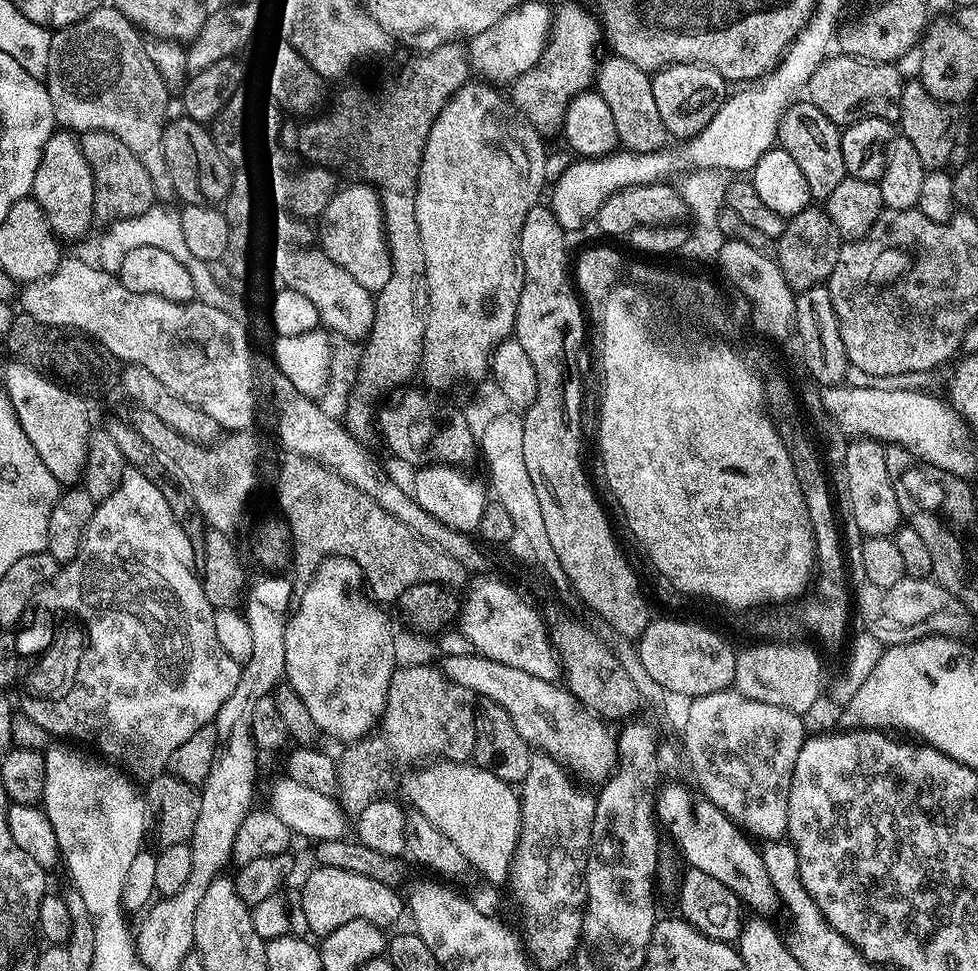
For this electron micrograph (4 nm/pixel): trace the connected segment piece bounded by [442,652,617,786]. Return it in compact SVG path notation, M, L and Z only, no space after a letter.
M476 652L443 657L442 671L450 682L458 682L458 686L466 686L466 690L477 697L502 706L529 749L554 758L577 781L600 786L616 771L617 737L608 729L611 727L595 712L588 711L567 687L534 678L534 674L518 670L518 666L506 666Z

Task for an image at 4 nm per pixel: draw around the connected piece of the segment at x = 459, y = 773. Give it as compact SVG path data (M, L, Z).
M441 759L427 765L424 772L424 800L414 804L415 811L426 814L458 850L468 859L473 869L478 868L492 884L507 885L512 858L516 855L516 843L520 837L520 797L517 789L490 774L485 768L476 767L475 763L456 763Z

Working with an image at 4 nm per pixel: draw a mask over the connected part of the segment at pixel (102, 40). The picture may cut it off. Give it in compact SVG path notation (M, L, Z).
M115 6L98 7L86 18L71 24L69 28L58 28L52 32L46 83L57 125L76 134L85 132L114 134L114 138L122 141L133 152L134 158L142 162L156 191L155 199L164 202L164 199L170 196L166 160L163 158L162 150L170 91L163 84L154 63L150 62L145 43L145 37L141 35L136 25L131 24Z

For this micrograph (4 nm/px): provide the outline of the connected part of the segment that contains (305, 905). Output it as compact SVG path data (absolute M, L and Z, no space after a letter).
M319 866L313 869L305 878L304 885L298 888L302 914L306 914L308 932L313 937L329 936L334 930L338 930L338 926L355 920L369 920L381 926L389 926L399 918L402 896L400 900L393 885L374 882L374 878L366 878L362 874L350 874L350 870Z

